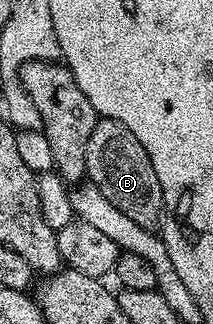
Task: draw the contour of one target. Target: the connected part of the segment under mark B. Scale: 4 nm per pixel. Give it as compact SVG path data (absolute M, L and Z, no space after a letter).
M99 119L92 130L92 138L88 138L88 162L86 174L89 183L95 184L102 191L104 198L116 206L132 222L140 222L140 226L154 228L163 219L164 205L160 182L156 182L156 170L152 170L152 162L140 146L136 134L115 120Z

